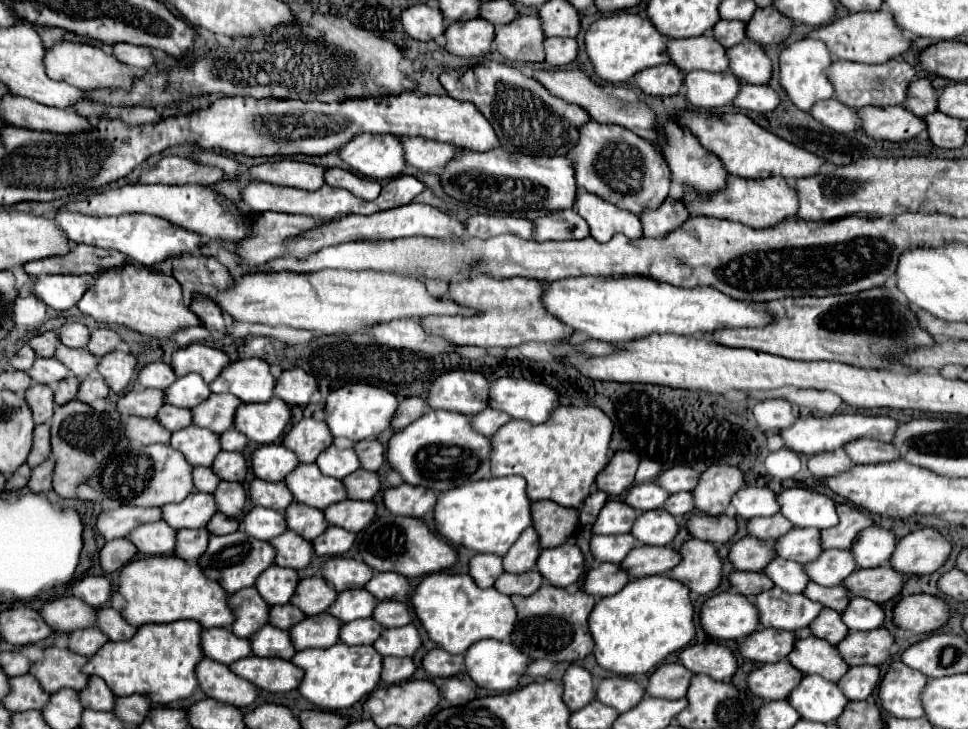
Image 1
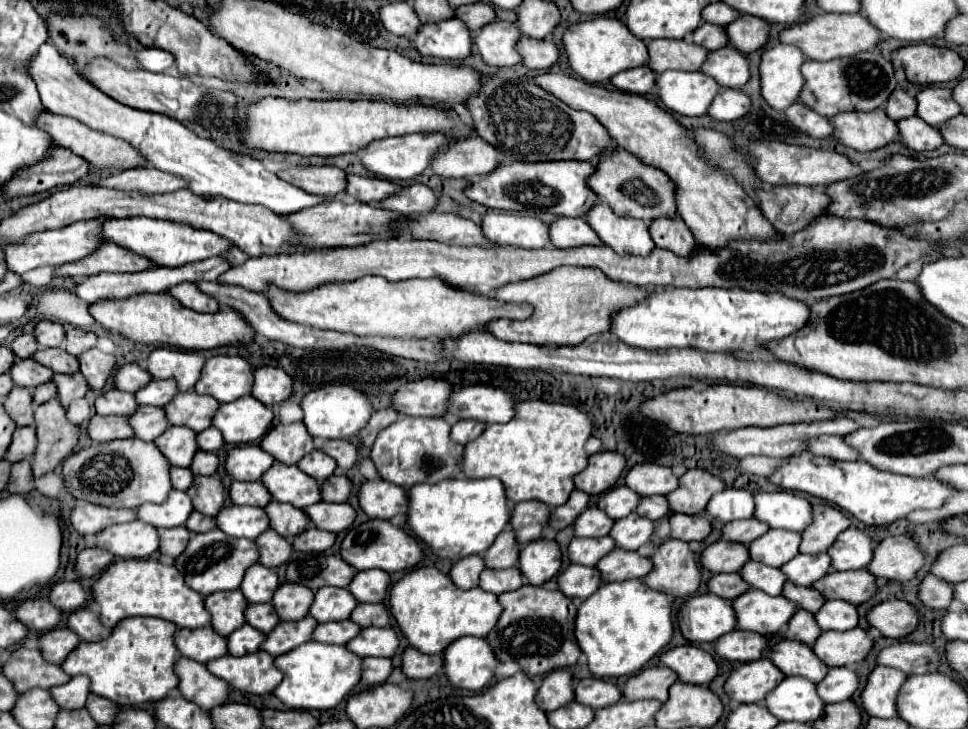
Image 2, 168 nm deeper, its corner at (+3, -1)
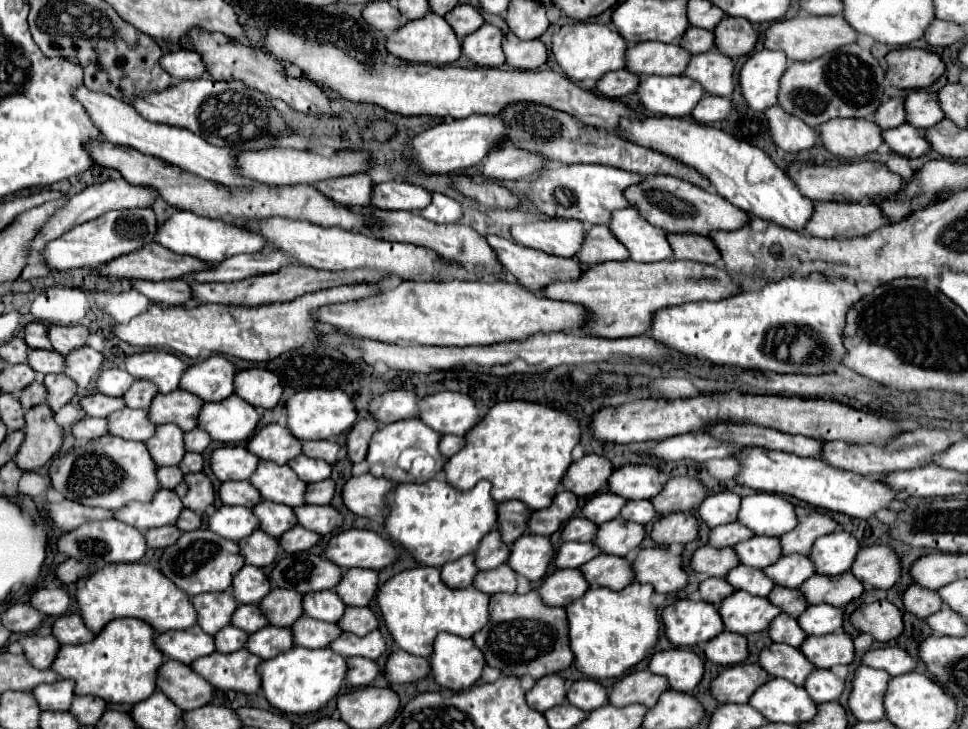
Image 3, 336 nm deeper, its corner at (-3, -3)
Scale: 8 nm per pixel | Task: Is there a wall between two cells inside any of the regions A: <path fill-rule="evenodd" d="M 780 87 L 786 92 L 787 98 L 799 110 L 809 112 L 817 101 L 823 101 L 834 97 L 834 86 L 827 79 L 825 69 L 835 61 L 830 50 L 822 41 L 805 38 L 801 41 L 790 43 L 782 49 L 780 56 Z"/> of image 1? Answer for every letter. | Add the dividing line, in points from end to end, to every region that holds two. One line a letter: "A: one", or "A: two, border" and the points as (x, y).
A: one

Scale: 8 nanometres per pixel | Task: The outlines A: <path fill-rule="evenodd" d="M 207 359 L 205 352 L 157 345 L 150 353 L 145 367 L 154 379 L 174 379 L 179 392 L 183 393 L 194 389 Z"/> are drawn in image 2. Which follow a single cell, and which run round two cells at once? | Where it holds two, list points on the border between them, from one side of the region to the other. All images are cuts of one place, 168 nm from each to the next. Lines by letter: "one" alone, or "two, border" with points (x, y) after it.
A: one

